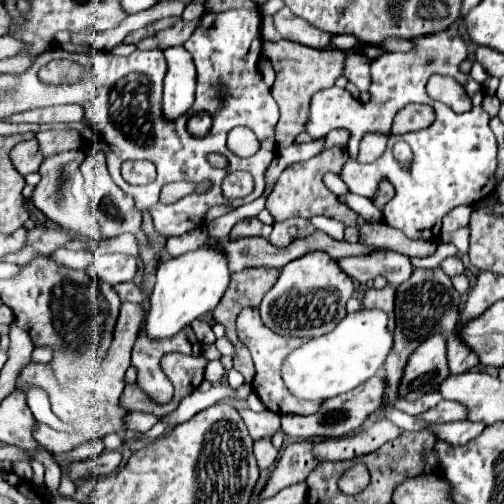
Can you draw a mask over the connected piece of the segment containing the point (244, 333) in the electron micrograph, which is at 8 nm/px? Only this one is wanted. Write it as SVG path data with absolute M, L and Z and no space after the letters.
M243 309L241 315L237 317L237 333L239 333L239 339L249 347L251 355L253 355L253 361L255 361L255 379L253 379L253 389L255 393L259 395L259 399L263 401L263 405L277 413L277 415L309 415L309 413L317 413L317 407L321 407L321 401L305 401L305 399L299 399L299 397L293 397L289 395L289 389L285 389L285 383L281 381L281 365L285 361L285 357L301 347L305 343L305 339L293 339L293 337L281 337L281 335L275 335L269 327L263 325L261 317L259 317L259 311L257 309Z

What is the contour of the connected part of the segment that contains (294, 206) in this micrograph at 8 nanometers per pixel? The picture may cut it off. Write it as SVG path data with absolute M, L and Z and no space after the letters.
M335 145L335 147L329 147L329 149L321 151L313 159L307 159L307 161L299 161L299 163L289 165L281 173L281 177L279 177L275 189L271 191L271 195L267 197L267 211L273 215L275 221L285 221L285 219L291 219L291 217L311 219L315 215L323 215L323 217L329 217L329 219L337 219L337 221L341 221L345 225L361 227L365 223L365 219L359 213L355 213L353 209L349 209L345 203L341 203L339 197L335 193L331 193L325 187L325 183L323 183L323 175L325 173L339 175L347 159L349 159L347 149Z

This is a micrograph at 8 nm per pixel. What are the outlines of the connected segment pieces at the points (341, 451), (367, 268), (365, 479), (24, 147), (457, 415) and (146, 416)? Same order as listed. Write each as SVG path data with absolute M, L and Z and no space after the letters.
M389 419L365 425L357 435L341 439L325 439L313 447L313 453L319 461L337 461L337 459L355 459L367 453L377 451L383 443L393 441L401 435L401 429Z
M377 251L363 257L337 259L341 269L359 283L367 283L377 275L383 275L393 287L399 287L413 275L413 265L407 255L395 251Z
M355 465L355 469L351 467L343 475L339 487L343 493L359 493L367 483L369 483L369 471L365 469L365 465Z
M35 139L23 141L21 145L15 145L13 151L11 151L11 157L13 157L13 163L15 163L15 167L17 167L17 171L21 175L37 173L41 163L43 163L43 159L45 159Z
M441 401L437 407L421 413L419 417L429 423L451 423L467 419L467 409L459 401Z
M129 413L129 417L125 419L127 429L137 429L141 433L149 431L157 421L159 421L159 417L151 415L151 413Z

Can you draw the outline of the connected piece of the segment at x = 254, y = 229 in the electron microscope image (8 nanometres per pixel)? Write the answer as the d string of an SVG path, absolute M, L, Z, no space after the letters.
M257 217L237 221L235 227L231 229L231 239L241 239L241 237L269 237L271 225L261 223Z

